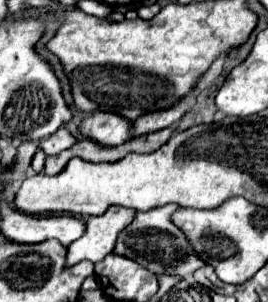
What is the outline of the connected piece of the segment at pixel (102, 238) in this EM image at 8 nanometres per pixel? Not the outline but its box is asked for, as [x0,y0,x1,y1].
[66,207,134,267]

